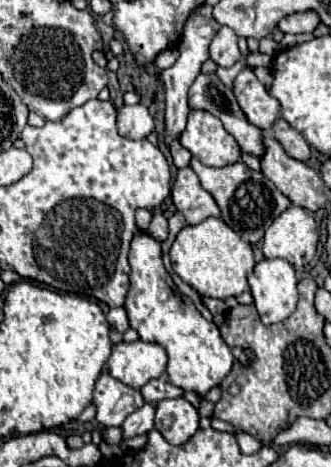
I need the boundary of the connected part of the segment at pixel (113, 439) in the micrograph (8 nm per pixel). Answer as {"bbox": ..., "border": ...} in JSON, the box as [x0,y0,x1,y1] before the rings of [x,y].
{"bbox":[101,427,122,445],"border":[[[102,427],[101,434],[103,440],[111,445],[119,445],[122,440],[121,427]]]}

